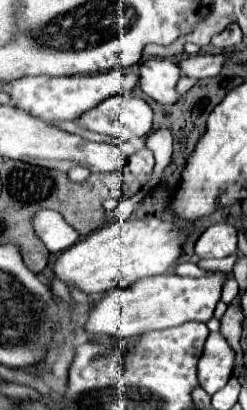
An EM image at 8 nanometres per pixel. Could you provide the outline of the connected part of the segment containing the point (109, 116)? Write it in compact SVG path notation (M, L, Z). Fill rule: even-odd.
M110 96L78 120L90 132L98 132L116 140L146 138L152 130L152 108L146 100L134 96Z

